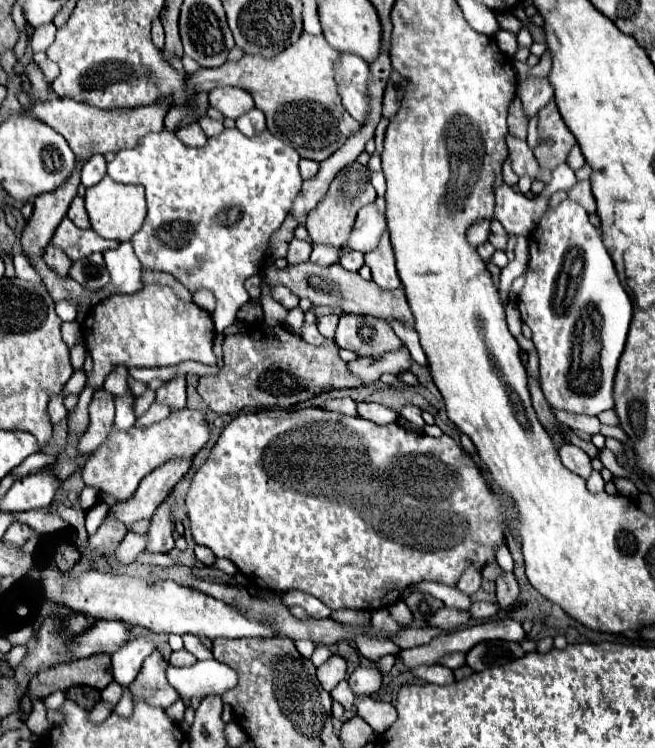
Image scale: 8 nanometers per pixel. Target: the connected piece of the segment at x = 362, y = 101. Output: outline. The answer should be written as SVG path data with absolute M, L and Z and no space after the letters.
M343 52L335 80L339 84L339 94L341 94L345 110L359 124L365 124L371 116L371 110L369 110L371 108L371 100L369 100L371 70L369 70L369 64L365 60L361 60L359 56Z

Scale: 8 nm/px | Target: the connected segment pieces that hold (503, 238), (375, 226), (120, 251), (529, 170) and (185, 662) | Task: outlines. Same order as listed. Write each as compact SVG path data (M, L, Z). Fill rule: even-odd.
M493 220L491 222L491 234L489 234L489 242L497 248L497 250L505 250L507 246L507 232L503 228L503 224L499 220Z
M369 204L369 206L359 210L359 216L355 220L355 228L351 230L351 236L345 244L345 248L367 254L373 248L377 248L379 238L381 238L385 228L387 228L385 216L379 214L375 204Z
M121 242L119 248L107 250L105 264L111 274L109 290L111 294L135 294L143 288L141 264L129 242Z
M507 136L507 146L509 146L509 160L511 160L511 168L517 176L523 176L523 174L529 174L533 180L537 176L537 170L539 170L539 164L533 156L533 152L527 148L527 142L525 140L519 140L515 136Z
M187 650L173 652L173 654L171 654L171 660L169 660L169 664L173 664L173 666L191 666L191 664L195 664L195 662L197 662L197 658L195 658L193 654L189 654Z

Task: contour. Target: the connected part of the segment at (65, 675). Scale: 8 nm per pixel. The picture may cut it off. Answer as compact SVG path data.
M99 654L39 672L35 678L31 678L27 694L33 698L45 698L55 690L67 690L77 684L103 690L109 682L113 682L111 658L107 654Z

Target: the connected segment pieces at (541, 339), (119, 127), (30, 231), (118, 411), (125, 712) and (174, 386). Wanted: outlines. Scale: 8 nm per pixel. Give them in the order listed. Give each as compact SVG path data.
M563 200L553 208L549 206L547 212L543 214L539 226L535 228L535 232L531 236L533 236L531 238L531 258L529 258L529 266L525 270L525 286L519 292L519 310L521 316L523 316L523 322L533 332L533 342L535 342L535 348L539 352L541 388L543 388L545 400L549 402L549 406L553 410L565 410L565 412L573 412L573 414L597 416L597 414L613 408L613 378L615 378L615 370L617 370L617 360L619 360L619 356L623 352L623 344L619 344L615 348L609 346L607 354L601 356L603 358L601 386L593 396L583 398L579 394L569 394L569 390L567 390L567 374L569 374L569 368L571 368L571 362L573 362L573 356L571 356L573 354L573 342L571 342L569 352L567 352L567 346L563 346L563 334L575 334L577 320L581 318L581 312L587 306L595 306L595 308L599 308L601 316L609 316L609 330L603 324L601 326L601 336L603 334L627 334L629 332L629 322L631 322L631 310L633 310L631 298L625 292L625 288L621 286L615 264L613 264L607 248L601 242L601 232L589 222L589 216L587 216L583 206L575 204L573 200Z
M55 98L45 102L35 102L33 108L27 112L45 124L49 124L53 130L57 130L65 140L69 142L75 156L91 156L91 154L107 154L107 152L119 152L125 148L133 148L141 136L147 132L159 132L163 128L163 118L171 106L171 98L165 98L163 102L151 104L151 106L139 106L139 108L117 108L117 110L99 110L89 104L79 104L69 98Z
M77 158L75 172L59 188L55 188L55 192L45 192L33 200L35 210L21 236L23 250L29 258L43 254L43 248L55 234L55 228L67 216L69 204L77 196L77 188L81 184L79 176L85 162L87 158Z
M127 390L123 396L115 398L115 426L121 430L129 430L135 424L135 396Z
M129 686L123 688L123 696L121 696L119 704L115 706L115 712L121 714L121 716L131 716L131 712L133 712L133 696L131 696Z
M185 374L175 376L157 390L157 400L167 402L171 408L185 408Z

